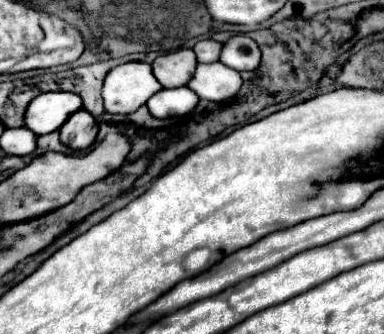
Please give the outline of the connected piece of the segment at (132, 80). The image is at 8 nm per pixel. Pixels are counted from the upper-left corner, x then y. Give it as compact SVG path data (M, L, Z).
M123 63L109 71L103 83L107 113L135 113L163 87L155 79L149 63Z

